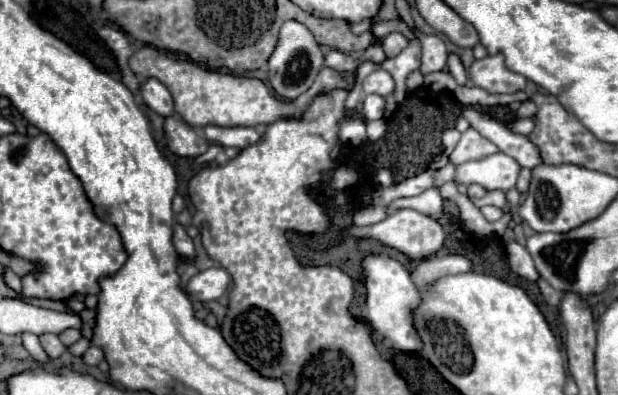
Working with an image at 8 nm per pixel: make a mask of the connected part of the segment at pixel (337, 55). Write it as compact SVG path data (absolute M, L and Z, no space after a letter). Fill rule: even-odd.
M330 50L328 56L326 56L326 66L334 68L334 70L340 70L340 72L352 72L352 70L358 68L358 60L354 56L350 56L350 54Z

